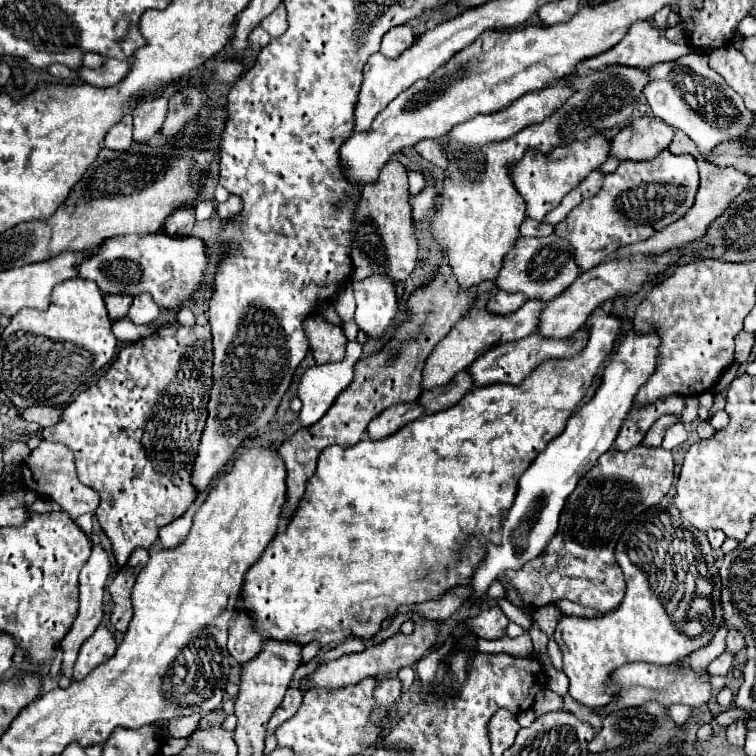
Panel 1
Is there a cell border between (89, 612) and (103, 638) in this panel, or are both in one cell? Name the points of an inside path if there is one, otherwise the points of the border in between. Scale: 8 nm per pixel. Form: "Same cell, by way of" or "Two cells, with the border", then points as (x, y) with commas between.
Two cells, with the border (71, 677), (73, 667), (76, 663), (77, 655), (79, 654), (82, 644), (93, 634), (93, 631), (96, 630), (96, 628), (103, 623)

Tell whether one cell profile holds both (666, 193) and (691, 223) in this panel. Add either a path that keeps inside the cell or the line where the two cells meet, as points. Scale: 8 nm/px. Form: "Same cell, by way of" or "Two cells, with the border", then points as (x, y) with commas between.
Two cells, with the border (661, 230), (671, 226), (672, 222), (676, 222), (677, 219), (683, 218), (692, 209), (699, 189)

